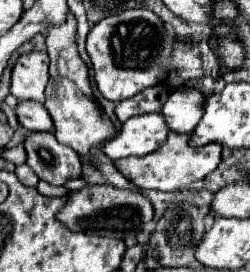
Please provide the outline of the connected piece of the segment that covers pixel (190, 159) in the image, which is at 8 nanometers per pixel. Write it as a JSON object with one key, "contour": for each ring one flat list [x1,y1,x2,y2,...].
{"contour":[[169,133,167,143,159,147,159,151,153,151,145,157,125,157,115,161,117,169,123,171,123,175,135,183,141,189,159,189,159,191,177,191,183,189,195,181,203,181,211,171,215,171,221,163,221,145,219,143,207,143,203,147,191,147,189,135,175,135]]}

